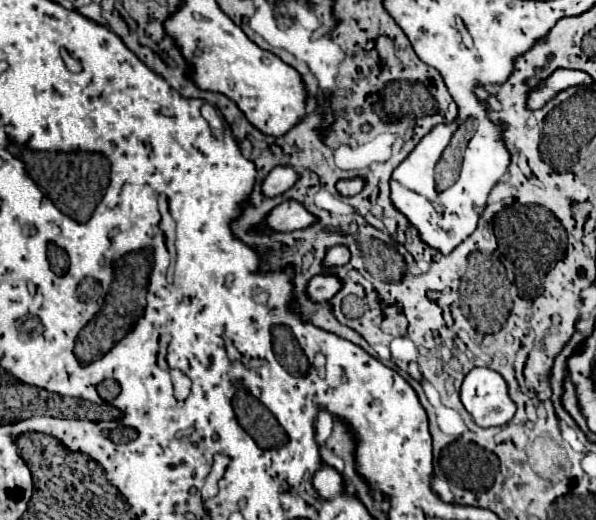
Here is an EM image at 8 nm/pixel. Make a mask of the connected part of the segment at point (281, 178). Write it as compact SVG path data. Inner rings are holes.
M274 167L264 179L264 195L276 197L288 191L298 179L298 173L292 167Z

